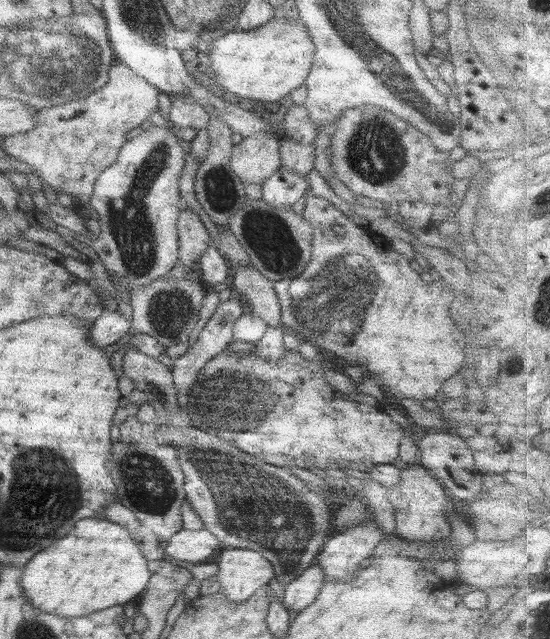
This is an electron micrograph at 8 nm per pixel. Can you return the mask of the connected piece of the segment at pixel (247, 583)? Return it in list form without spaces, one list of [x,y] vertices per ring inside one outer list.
[[[225,548],[217,560],[215,579],[219,583],[219,592],[225,595],[229,603],[239,604],[251,597],[259,588],[265,587],[273,577],[273,568],[265,558],[253,550]]]

